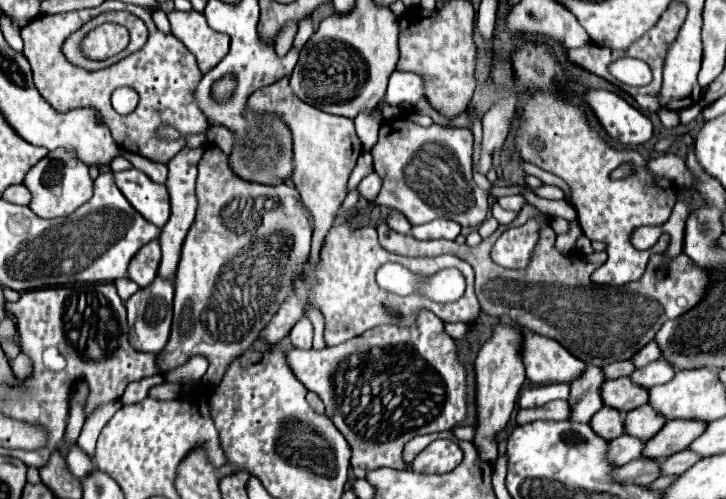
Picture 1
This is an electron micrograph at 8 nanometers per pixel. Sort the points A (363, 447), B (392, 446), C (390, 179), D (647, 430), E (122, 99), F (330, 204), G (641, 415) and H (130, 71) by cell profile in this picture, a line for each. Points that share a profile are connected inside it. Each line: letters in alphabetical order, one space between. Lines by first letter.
A B
C
D G
E
F
H

